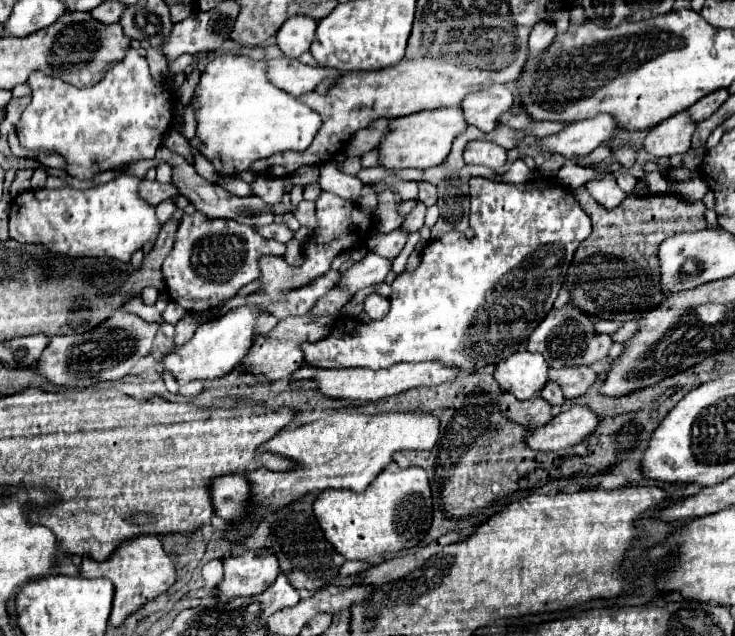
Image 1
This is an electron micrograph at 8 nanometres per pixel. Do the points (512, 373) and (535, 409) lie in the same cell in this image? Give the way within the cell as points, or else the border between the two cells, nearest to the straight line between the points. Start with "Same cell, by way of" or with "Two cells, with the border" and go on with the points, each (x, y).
Two cells, with the border (502, 392), (511, 392), (518, 400), (521, 401), (537, 397)

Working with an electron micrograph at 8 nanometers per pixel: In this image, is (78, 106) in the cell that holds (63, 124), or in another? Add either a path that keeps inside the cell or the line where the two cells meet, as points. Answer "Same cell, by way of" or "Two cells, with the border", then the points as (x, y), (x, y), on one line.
Same cell, by way of (84, 114)

